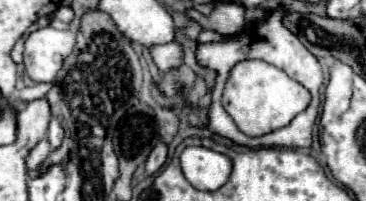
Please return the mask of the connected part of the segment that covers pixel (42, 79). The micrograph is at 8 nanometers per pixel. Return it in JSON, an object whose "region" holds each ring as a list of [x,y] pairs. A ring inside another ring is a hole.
{"region":[[[42,27],[30,33],[24,43],[26,75],[34,83],[52,83],[58,69],[62,69],[62,61],[70,55],[74,41],[76,37],[70,29],[58,31]]]}

